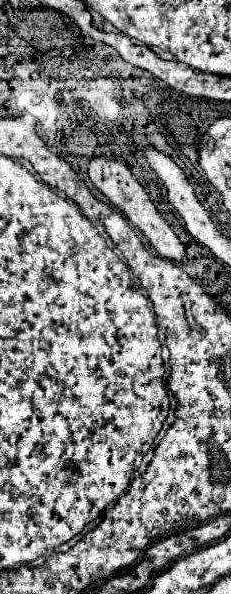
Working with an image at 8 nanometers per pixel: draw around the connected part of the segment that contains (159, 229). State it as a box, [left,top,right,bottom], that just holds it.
[89,156,189,264]

